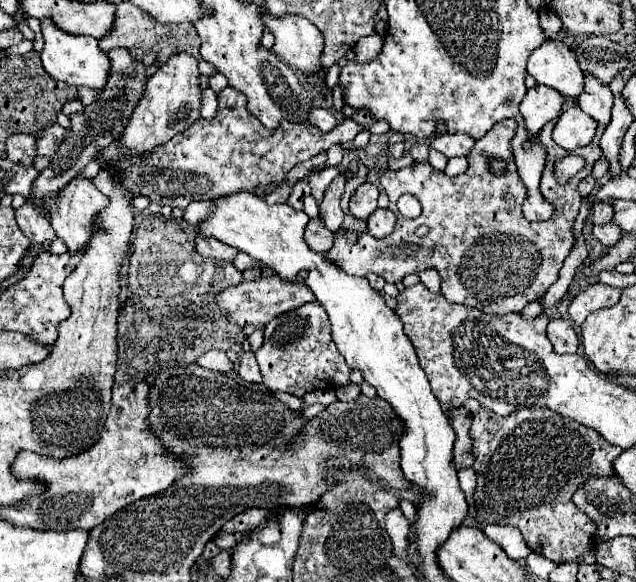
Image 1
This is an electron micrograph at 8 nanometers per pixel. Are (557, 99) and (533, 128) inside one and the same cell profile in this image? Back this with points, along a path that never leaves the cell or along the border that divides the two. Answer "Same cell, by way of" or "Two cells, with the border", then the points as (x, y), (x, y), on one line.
Same cell, by way of (541, 112)

